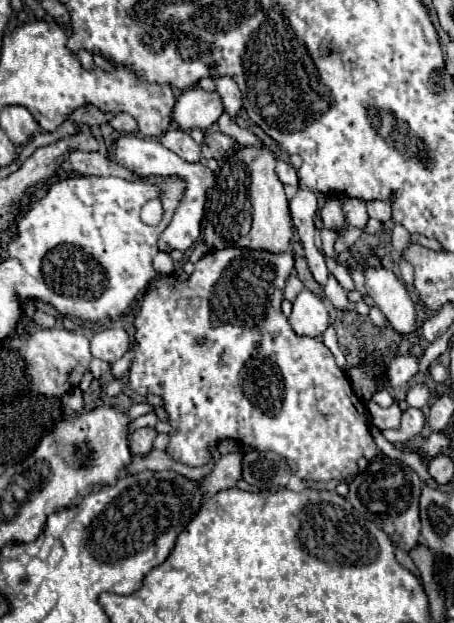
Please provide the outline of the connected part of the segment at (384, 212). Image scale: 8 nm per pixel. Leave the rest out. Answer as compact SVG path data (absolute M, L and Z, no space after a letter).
M371 200L371 202L367 202L367 212L369 212L371 218L379 220L381 224L391 220L391 204L387 200Z

